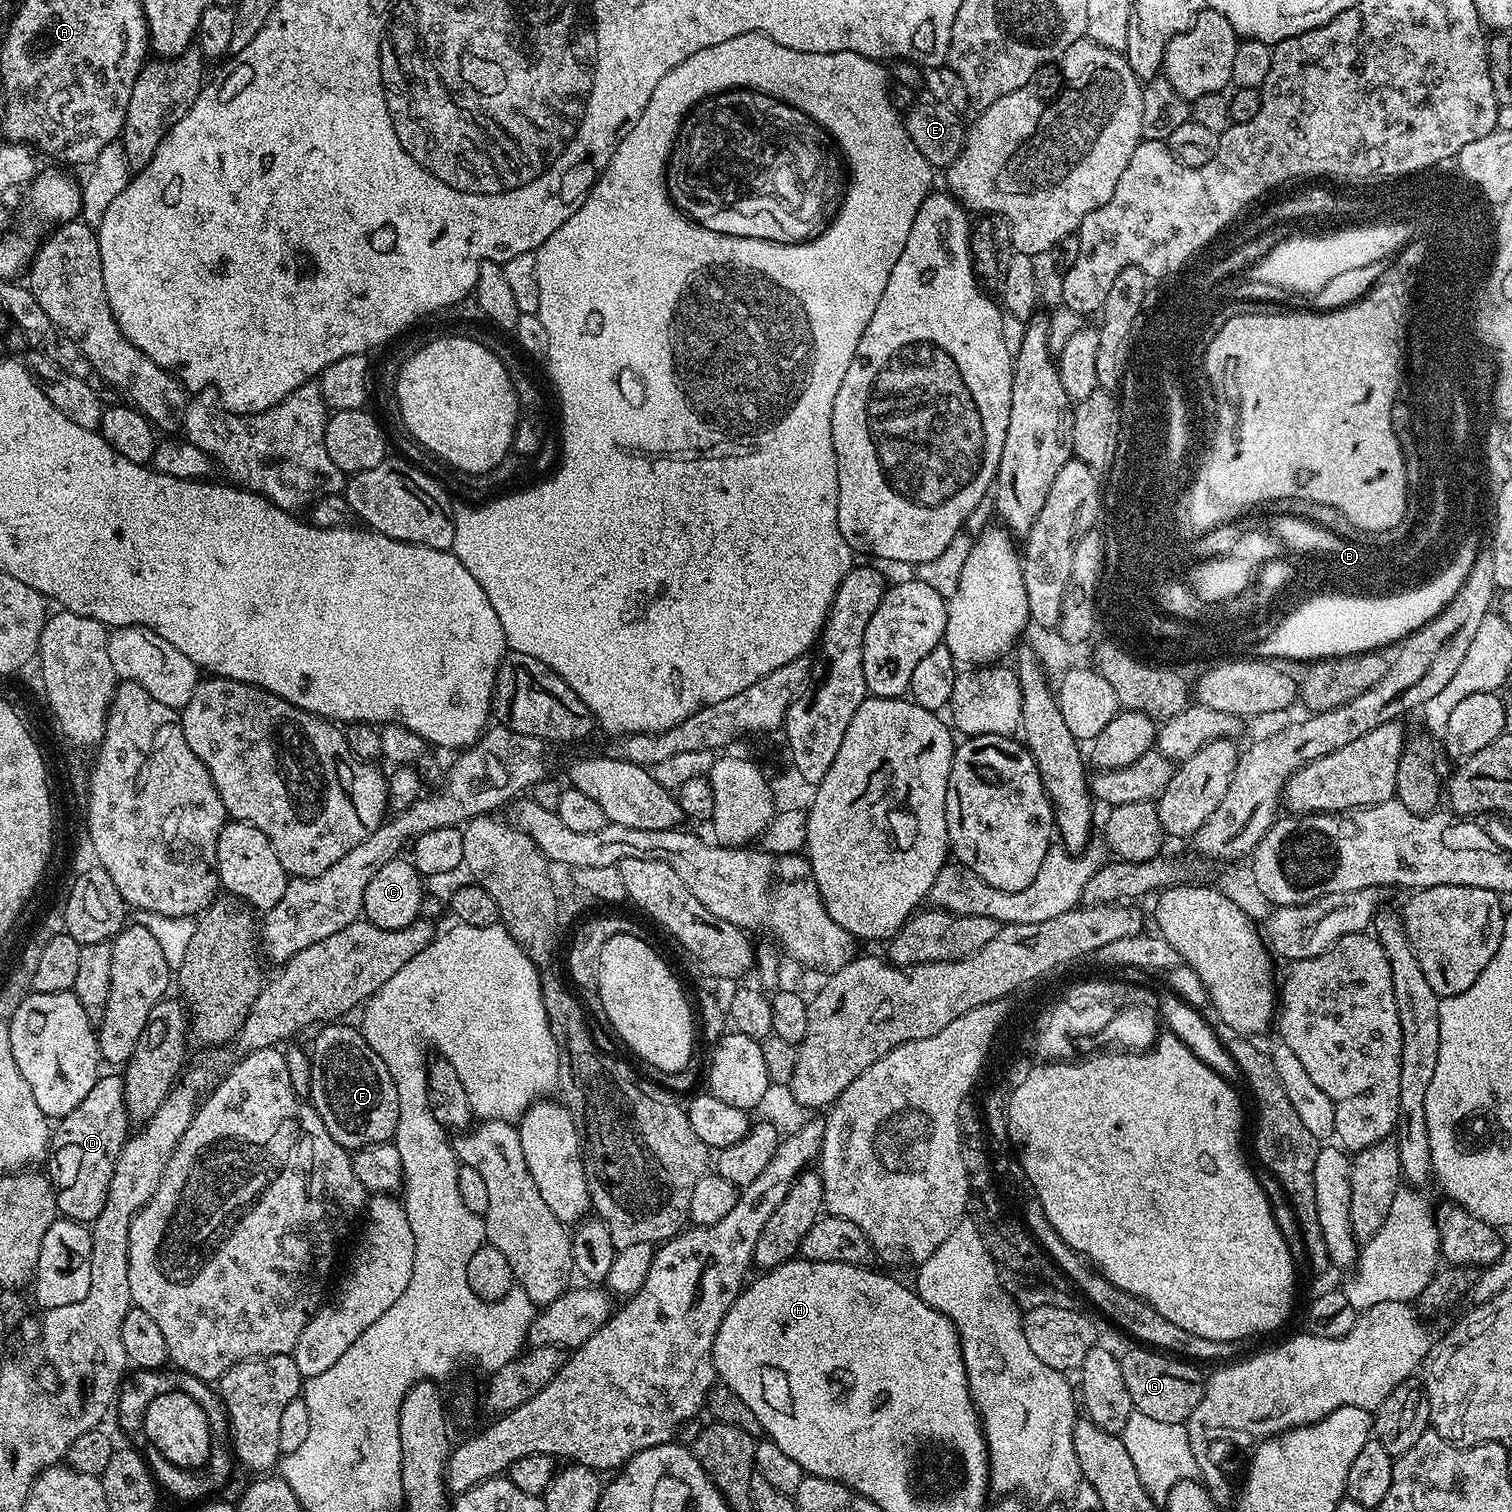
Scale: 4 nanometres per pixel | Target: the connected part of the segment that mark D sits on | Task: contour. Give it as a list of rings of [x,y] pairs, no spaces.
[[[101,1075],[94,1090],[55,1125],[46,1157],[46,1175],[56,1191],[56,1210],[61,1217],[91,1222],[106,1206],[106,1190],[114,1174],[114,1162],[130,1135],[124,1101],[124,1081],[119,1075]]]

